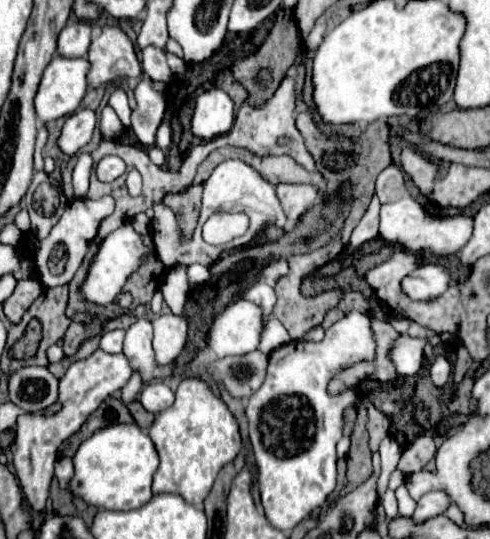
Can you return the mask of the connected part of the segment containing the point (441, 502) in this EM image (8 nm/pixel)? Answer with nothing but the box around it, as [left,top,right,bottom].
[413,489,453,521]

